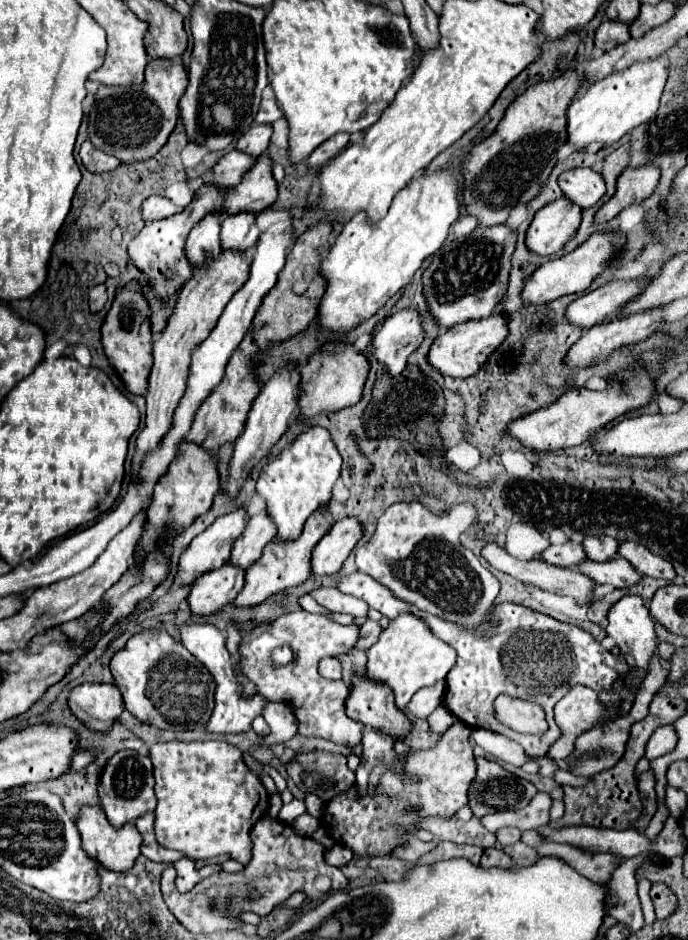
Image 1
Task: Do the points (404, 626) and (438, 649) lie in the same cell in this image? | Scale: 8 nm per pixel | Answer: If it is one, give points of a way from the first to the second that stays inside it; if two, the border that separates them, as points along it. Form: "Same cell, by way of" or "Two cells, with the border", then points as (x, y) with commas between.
Same cell, by way of (420, 642)

